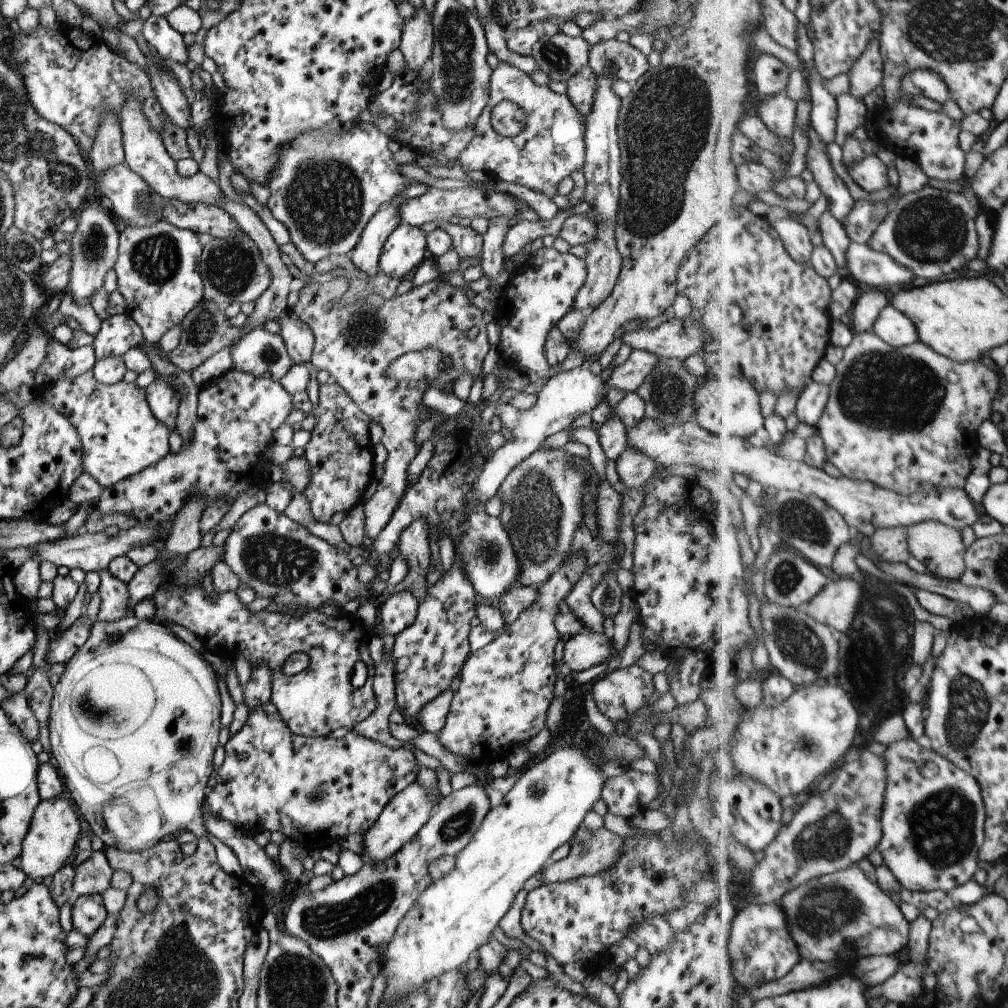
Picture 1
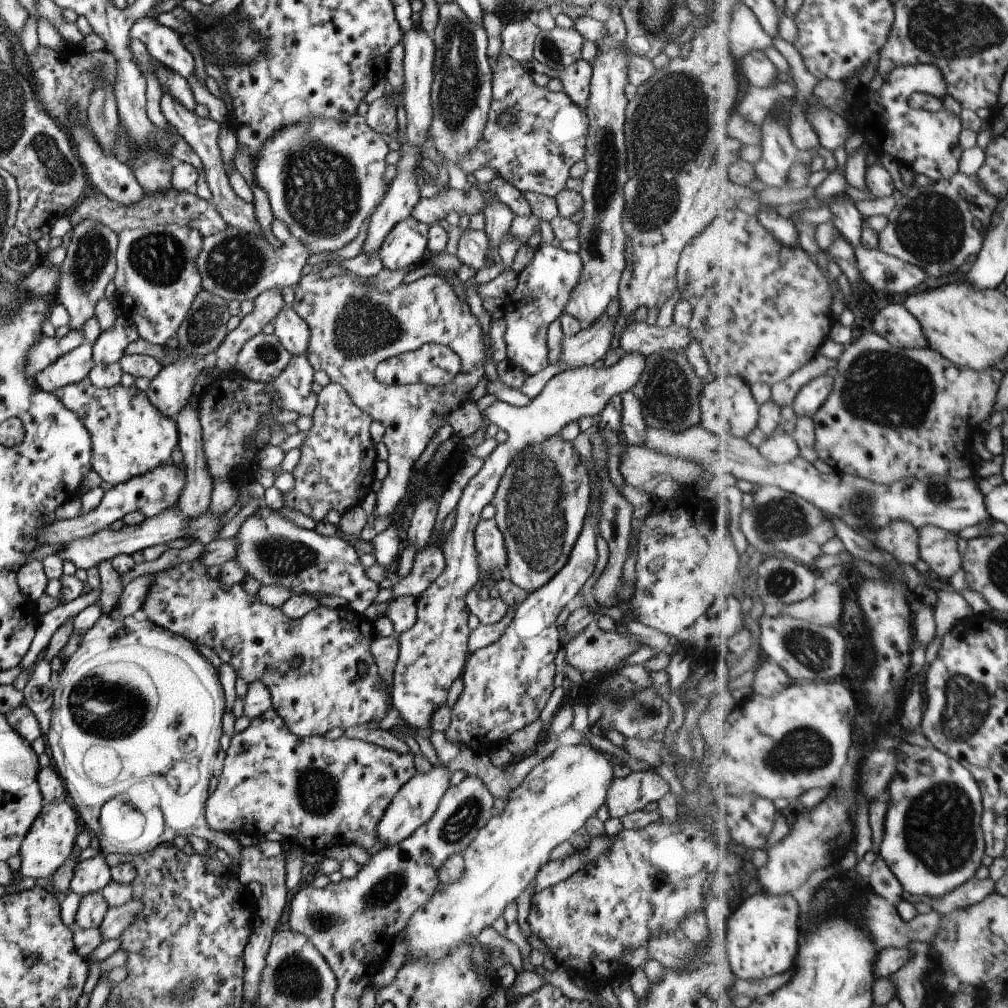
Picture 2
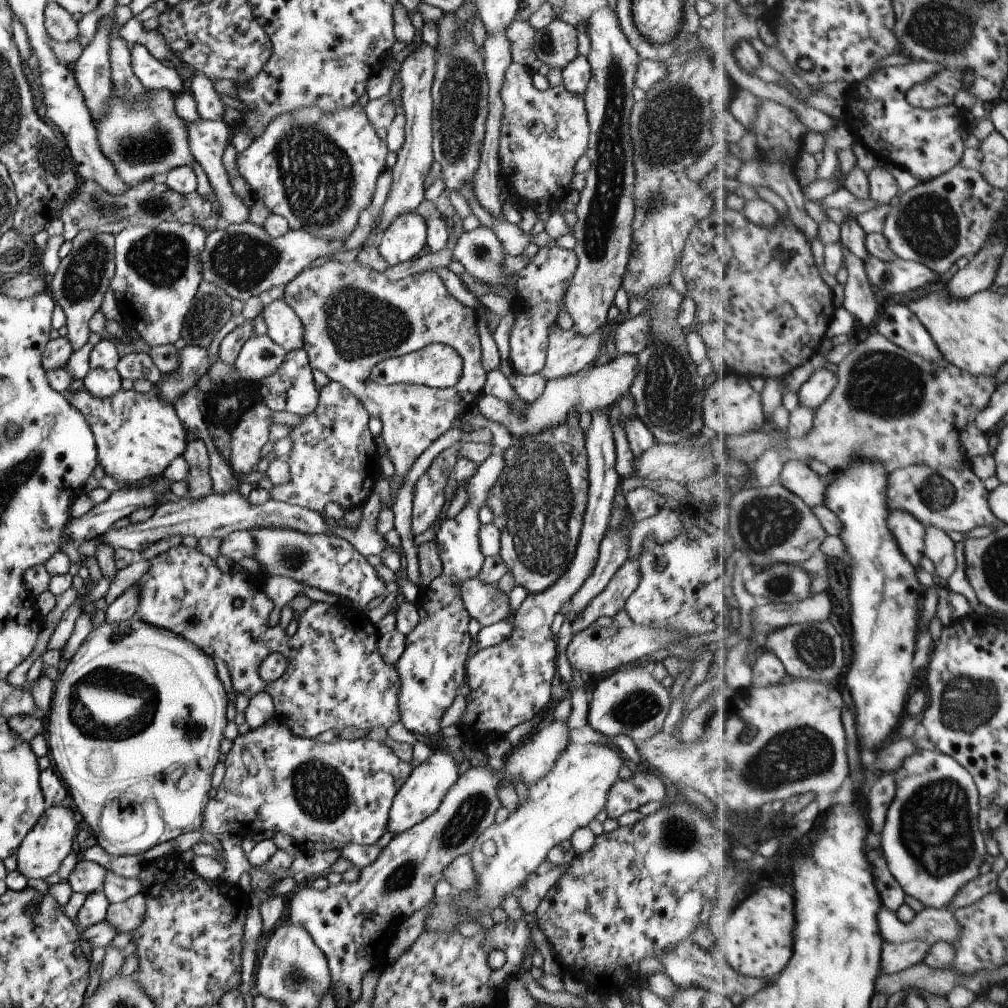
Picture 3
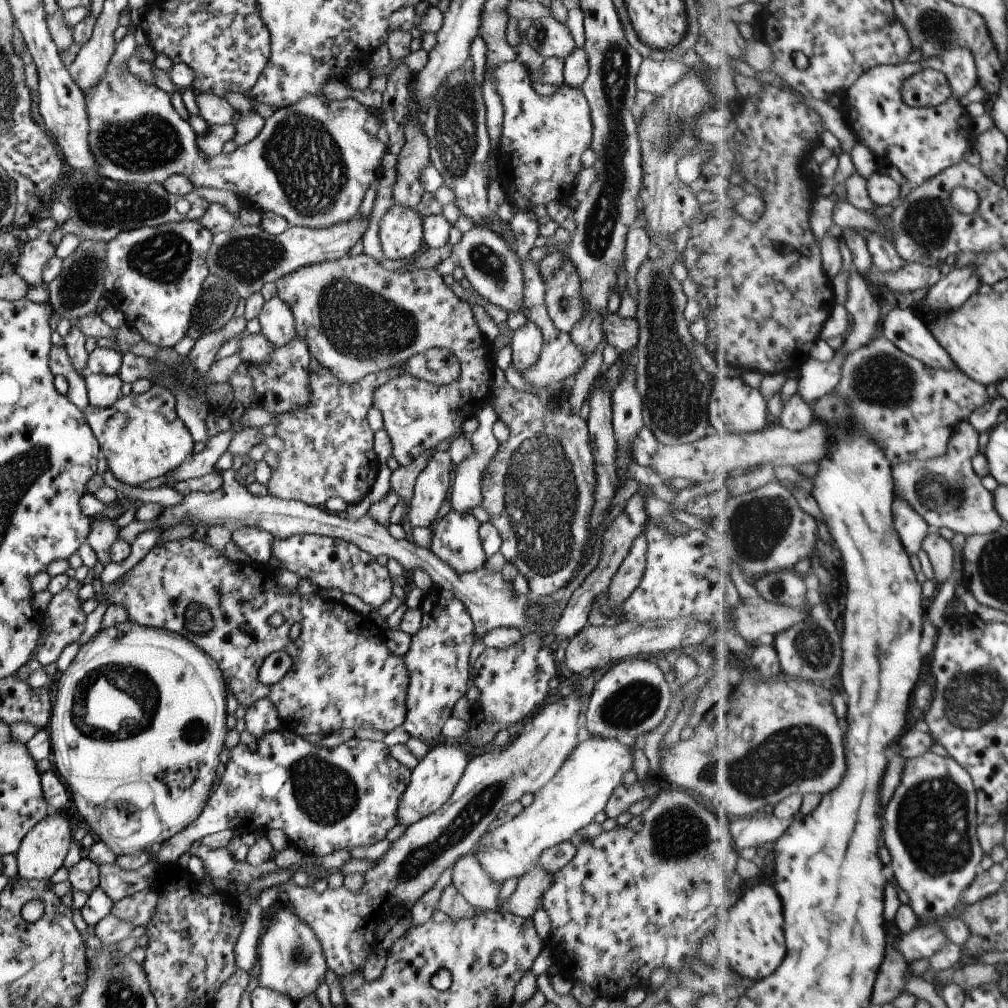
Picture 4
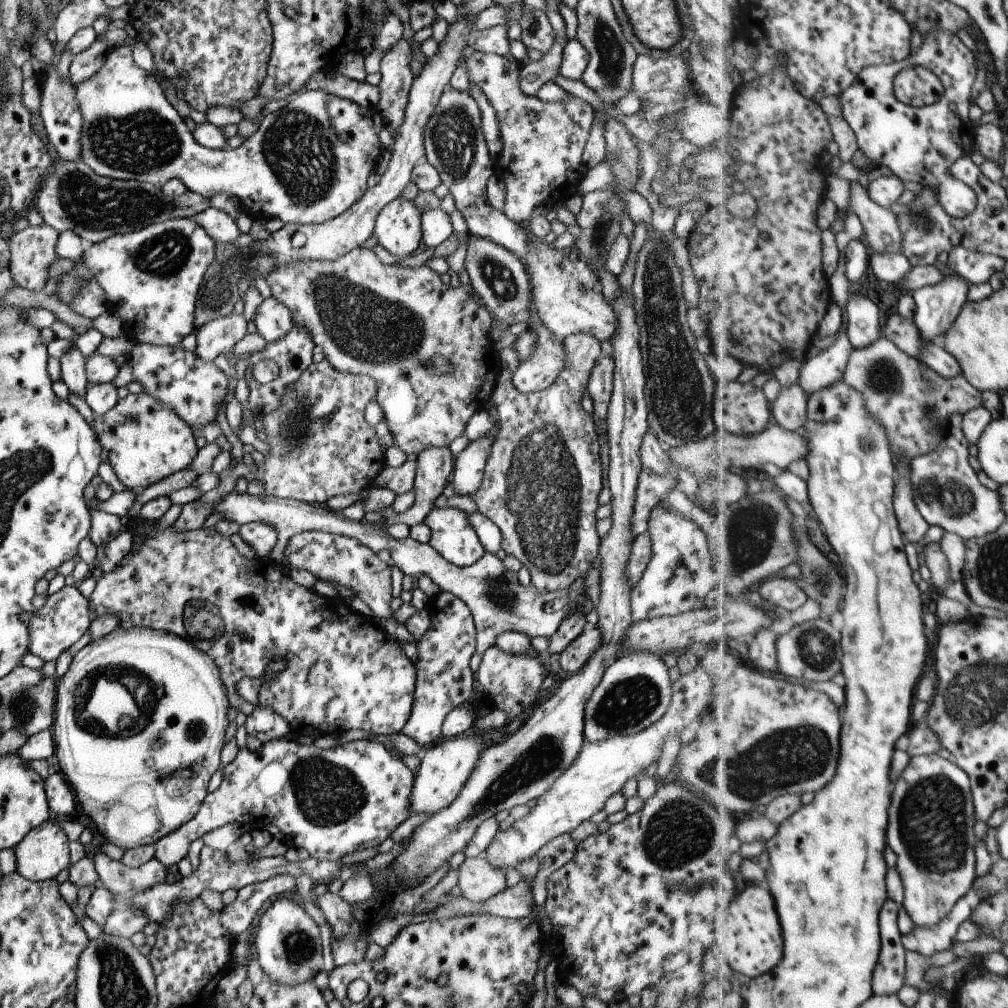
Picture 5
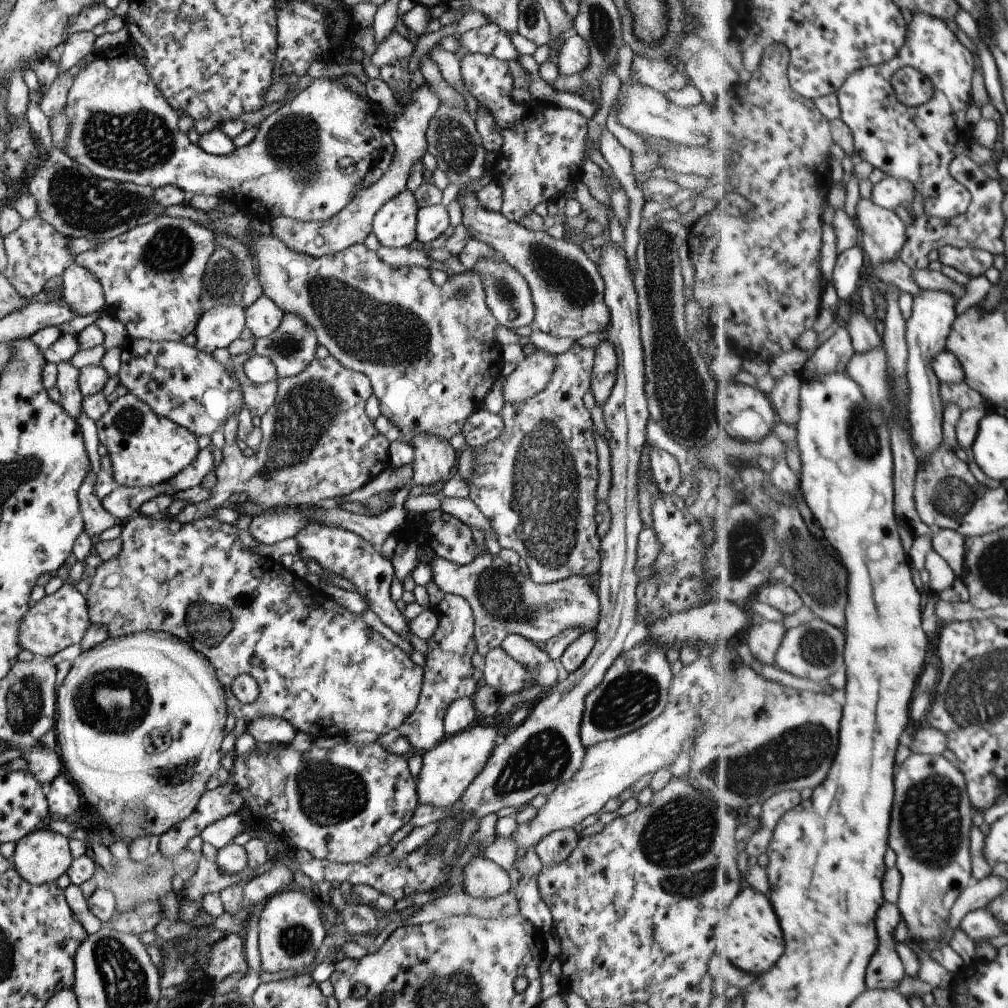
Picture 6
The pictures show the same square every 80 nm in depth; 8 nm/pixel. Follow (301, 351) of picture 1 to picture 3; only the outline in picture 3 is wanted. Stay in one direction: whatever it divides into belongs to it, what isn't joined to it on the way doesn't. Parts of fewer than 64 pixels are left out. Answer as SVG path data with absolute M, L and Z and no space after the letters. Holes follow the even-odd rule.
M273 300L261 310L266 326L266 336L281 346L286 352L302 349L303 347L303 326L291 308L282 300Z

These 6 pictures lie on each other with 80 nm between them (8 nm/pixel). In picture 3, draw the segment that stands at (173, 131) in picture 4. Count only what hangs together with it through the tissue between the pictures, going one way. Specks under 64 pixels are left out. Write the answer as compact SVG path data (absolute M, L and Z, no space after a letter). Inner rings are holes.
M111 86L111 102L105 116L93 124L95 140L109 164L117 170L117 176L127 186L145 179L162 179L177 166L190 166L193 156L187 142L187 128L183 120L175 113L173 96L165 89L145 90L139 100L123 102ZM358 102L335 112L321 112L315 106L307 106L269 120L261 136L236 156L234 166L251 188L253 201L263 204L269 213L285 218L290 230L303 230L329 240L346 240L355 228L359 212L371 202L387 153L386 145L377 138Z

